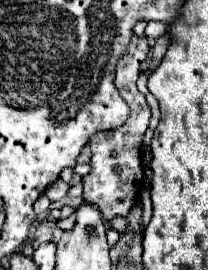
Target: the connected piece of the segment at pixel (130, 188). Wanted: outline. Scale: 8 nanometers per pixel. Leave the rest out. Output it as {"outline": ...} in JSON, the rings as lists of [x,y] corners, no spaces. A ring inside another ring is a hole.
{"outline":[[[133,36],[125,56],[121,58],[121,62],[117,62],[117,76],[115,76],[115,86],[119,90],[119,94],[123,96],[123,100],[129,104],[129,118],[123,126],[113,128],[109,132],[101,132],[101,134],[93,134],[93,138],[89,140],[89,148],[93,150],[93,158],[91,158],[91,172],[87,176],[83,176],[83,200],[87,204],[93,204],[109,222],[115,216],[127,216],[127,212],[131,210],[131,206],[137,200],[139,188],[141,188],[141,180],[143,180],[143,160],[141,160],[141,146],[143,146],[143,134],[149,128],[149,118],[151,118],[151,110],[145,102],[145,96],[137,90],[135,82],[139,78],[141,72],[141,64],[145,62],[149,54],[149,44],[145,38],[137,38]]]}

